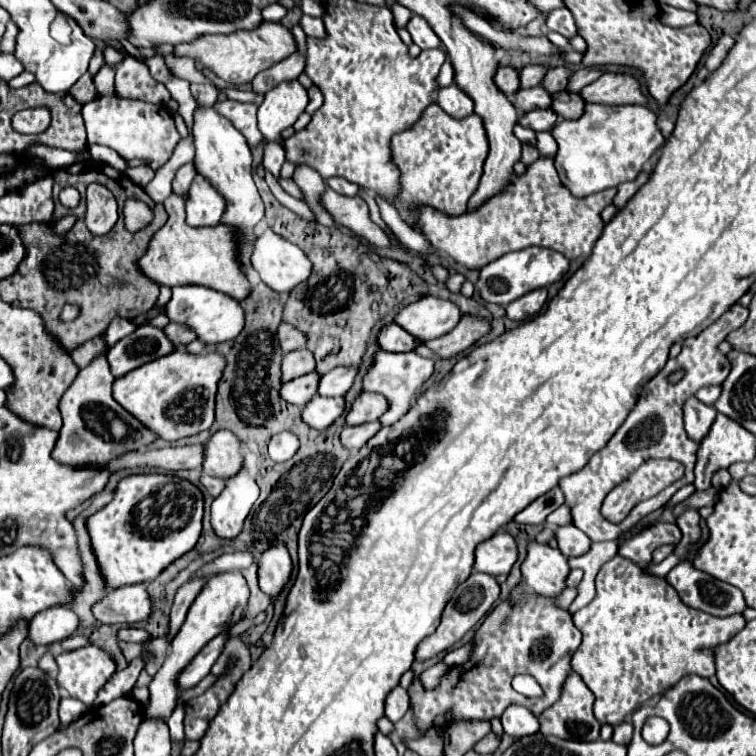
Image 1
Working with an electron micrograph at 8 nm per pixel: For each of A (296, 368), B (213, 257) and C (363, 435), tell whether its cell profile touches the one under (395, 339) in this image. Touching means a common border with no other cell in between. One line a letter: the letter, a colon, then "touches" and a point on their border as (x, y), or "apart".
A: apart
B: apart
C: apart

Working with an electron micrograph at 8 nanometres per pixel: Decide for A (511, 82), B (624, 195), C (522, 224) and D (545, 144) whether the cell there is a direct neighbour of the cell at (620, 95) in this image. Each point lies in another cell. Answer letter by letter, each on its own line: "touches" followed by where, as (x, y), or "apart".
A: apart
B: apart
C: apart
D: apart

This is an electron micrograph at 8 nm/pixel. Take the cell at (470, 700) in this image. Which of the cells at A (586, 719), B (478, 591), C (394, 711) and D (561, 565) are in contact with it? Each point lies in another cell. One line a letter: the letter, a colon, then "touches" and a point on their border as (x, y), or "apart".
A: touches (560, 695)
B: touches (489, 610)
C: touches (409, 699)
D: touches (534, 591)

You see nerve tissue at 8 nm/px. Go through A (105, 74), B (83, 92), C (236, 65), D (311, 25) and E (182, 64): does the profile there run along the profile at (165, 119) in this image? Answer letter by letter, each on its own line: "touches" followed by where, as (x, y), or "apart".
A: touches (105, 94)
B: touches (89, 100)
C: apart
D: apart
E: apart

